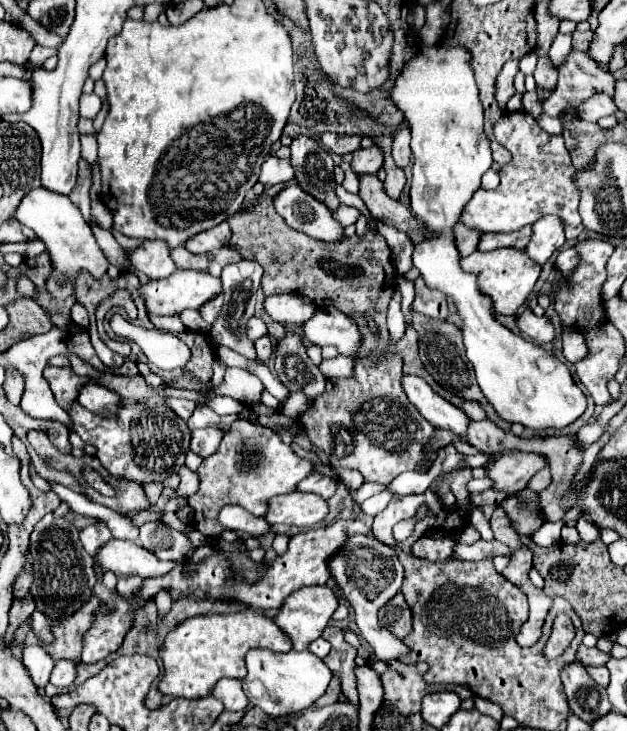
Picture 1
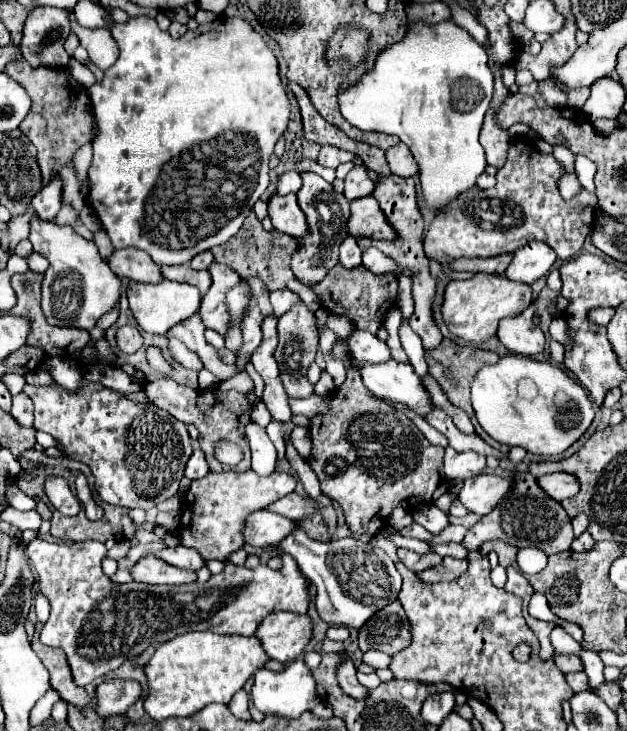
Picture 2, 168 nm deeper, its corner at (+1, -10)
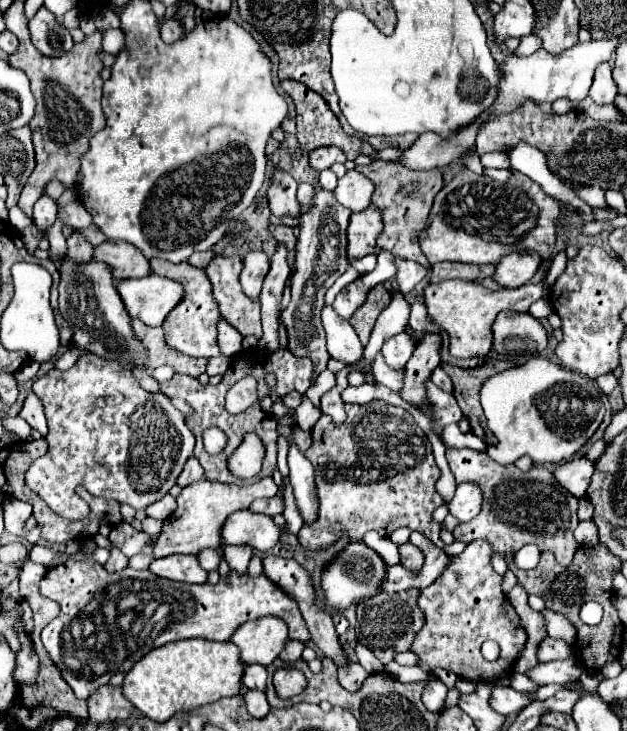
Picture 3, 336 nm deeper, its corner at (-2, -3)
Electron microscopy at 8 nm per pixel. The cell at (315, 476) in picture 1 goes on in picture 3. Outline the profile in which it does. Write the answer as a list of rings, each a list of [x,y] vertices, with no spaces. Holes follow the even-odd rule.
[[[271,497],[271,499],[257,499],[255,503],[251,503],[253,513],[263,513],[269,517],[275,517],[279,513],[283,513],[283,499],[281,497]]]

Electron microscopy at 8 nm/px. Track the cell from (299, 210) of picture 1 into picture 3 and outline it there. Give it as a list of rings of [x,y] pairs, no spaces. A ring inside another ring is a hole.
[[[275,169],[273,171],[273,179],[271,179],[271,187],[267,191],[267,201],[269,201],[269,209],[273,215],[297,215],[299,213],[299,201],[295,197],[297,193],[297,181],[281,171]]]

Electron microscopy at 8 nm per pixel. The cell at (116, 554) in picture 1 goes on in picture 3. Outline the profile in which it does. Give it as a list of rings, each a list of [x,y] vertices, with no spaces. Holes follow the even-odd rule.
[[[169,555],[163,559],[155,559],[151,563],[151,571],[171,581],[183,581],[193,585],[207,583],[207,571],[201,569],[197,557],[193,555]]]

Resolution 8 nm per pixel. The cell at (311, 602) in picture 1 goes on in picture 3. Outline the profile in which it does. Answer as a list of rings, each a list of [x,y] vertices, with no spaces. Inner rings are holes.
[[[261,617],[243,623],[229,639],[241,651],[241,661],[245,665],[259,663],[269,665],[275,661],[287,641],[287,625],[283,619]]]

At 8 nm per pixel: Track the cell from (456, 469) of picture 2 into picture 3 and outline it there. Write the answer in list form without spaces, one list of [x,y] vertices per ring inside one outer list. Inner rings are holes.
[[[453,423],[449,425],[445,431],[443,431],[443,439],[449,447],[471,447],[471,449],[477,449],[477,451],[485,451],[485,441],[479,439],[477,435],[473,433],[461,433],[459,431],[459,423]]]

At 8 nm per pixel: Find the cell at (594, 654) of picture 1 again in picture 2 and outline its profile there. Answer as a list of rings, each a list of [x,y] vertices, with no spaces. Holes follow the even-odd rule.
[[[554,654],[554,662],[556,666],[562,670],[562,672],[578,672],[578,670],[584,670],[584,664],[582,660],[576,656],[576,654]]]

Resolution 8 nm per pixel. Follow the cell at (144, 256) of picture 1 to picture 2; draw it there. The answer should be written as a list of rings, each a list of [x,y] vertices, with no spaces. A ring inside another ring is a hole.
[[[136,248],[116,250],[108,258],[108,264],[118,276],[124,276],[124,278],[134,280],[134,282],[156,284],[162,280],[158,264],[152,262],[152,258],[148,254],[144,254],[142,250],[136,250]]]

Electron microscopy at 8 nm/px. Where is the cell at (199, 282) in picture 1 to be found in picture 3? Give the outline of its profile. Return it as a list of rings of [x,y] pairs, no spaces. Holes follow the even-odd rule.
[[[159,275],[123,279],[117,283],[117,291],[127,313],[149,327],[159,327],[169,311],[183,299],[183,287],[177,281]]]

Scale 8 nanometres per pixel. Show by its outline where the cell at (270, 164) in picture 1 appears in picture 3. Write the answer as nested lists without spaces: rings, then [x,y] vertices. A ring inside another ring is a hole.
[[[301,183],[301,185],[299,185],[299,189],[297,189],[297,199],[299,199],[299,203],[301,203],[301,213],[305,213],[305,211],[309,211],[309,209],[313,207],[313,195],[315,195],[313,185],[309,185],[309,183]]]

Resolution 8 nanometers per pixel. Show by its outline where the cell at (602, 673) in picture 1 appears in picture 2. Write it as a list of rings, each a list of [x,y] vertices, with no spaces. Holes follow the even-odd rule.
[[[572,672],[572,674],[566,674],[566,682],[570,684],[570,688],[574,692],[580,692],[580,690],[586,690],[588,688],[588,676],[584,672]]]

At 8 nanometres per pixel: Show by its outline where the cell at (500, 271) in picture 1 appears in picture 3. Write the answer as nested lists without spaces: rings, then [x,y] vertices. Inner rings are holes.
[[[451,279],[451,281],[441,281],[435,285],[425,287],[425,307],[427,307],[427,317],[437,323],[443,331],[449,335],[449,355],[451,357],[461,357],[461,359],[471,359],[471,357],[487,357],[493,345],[493,333],[491,325],[501,311],[519,311],[527,313],[531,303],[537,299],[545,297],[545,283],[537,285],[521,285],[517,289],[499,289],[499,291],[489,291],[479,283],[469,283],[461,279]]]

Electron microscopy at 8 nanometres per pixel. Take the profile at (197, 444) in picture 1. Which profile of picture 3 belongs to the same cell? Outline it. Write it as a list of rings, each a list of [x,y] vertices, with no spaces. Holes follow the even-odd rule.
[[[191,457],[191,459],[187,459],[187,463],[185,463],[185,467],[183,467],[183,471],[181,471],[179,479],[177,479],[177,485],[179,485],[179,487],[187,487],[187,485],[191,485],[191,483],[195,483],[195,481],[201,481],[203,477],[205,477],[203,467],[199,465],[199,461],[197,461],[195,457]]]

